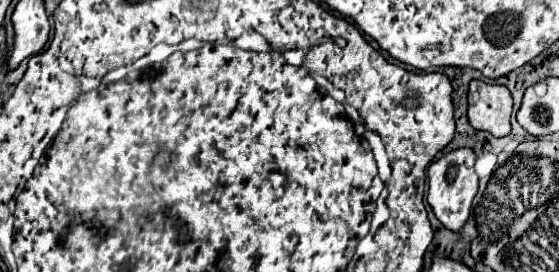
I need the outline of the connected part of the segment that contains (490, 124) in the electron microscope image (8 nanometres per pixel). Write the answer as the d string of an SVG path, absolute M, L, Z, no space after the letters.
M480 80L470 82L468 92L468 120L474 130L490 132L494 138L508 136L512 116L512 96L506 86L486 84Z

